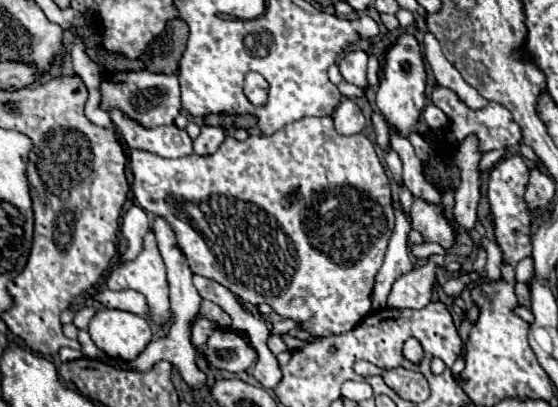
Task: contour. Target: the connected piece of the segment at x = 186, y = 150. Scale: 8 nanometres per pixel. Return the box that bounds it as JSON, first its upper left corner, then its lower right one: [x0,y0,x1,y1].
[109,107,193,157]

